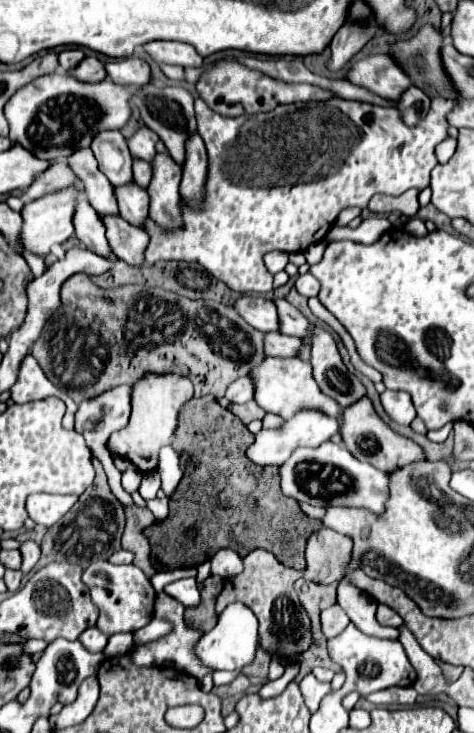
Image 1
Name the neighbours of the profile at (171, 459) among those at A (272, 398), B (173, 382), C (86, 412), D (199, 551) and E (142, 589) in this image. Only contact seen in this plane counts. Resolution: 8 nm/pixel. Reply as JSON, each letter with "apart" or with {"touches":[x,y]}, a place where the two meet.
{"A":"apart","B":{"touches":[158,453]},"C":"apart","D":{"touches":[178,481]},"E":"apart"}

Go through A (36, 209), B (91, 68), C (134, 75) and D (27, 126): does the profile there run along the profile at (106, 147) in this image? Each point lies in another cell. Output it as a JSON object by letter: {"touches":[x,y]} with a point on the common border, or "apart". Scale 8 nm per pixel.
{"A":"apart","B":"apart","C":"apart","D":{"touches":[99,132]}}

